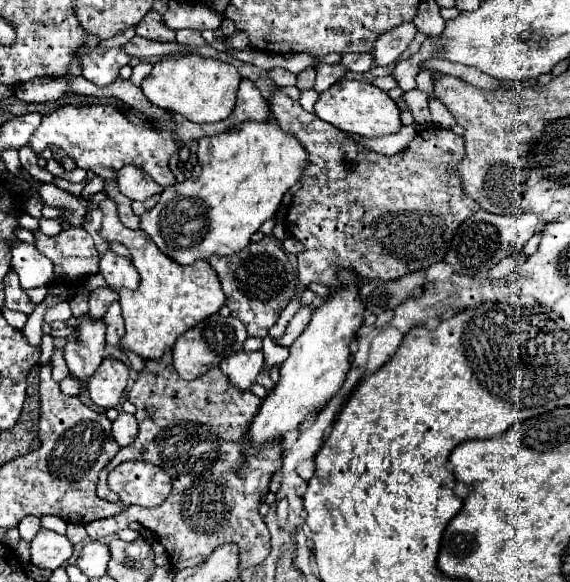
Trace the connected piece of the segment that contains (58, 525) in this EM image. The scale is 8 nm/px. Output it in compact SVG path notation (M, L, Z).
M40 517L40 523L44 529L50 529L50 531L56 531L60 535L66 533L66 521L62 521L60 517Z

